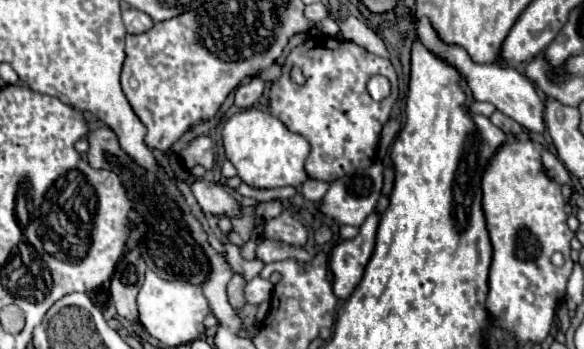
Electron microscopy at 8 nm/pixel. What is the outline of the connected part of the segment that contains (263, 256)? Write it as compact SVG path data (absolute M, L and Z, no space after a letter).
M264 240L256 248L256 256L264 262L276 262L276 260L286 260L286 258L296 258L296 260L310 260L312 256L298 246L290 246L280 240Z

